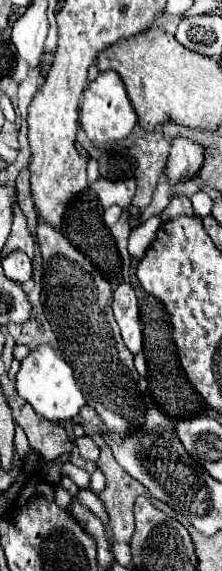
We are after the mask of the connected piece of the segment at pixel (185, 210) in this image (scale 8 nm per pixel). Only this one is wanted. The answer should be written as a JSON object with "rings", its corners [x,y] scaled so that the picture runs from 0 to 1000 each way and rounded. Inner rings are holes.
{"rings":[[[788,338],[770,345],[770,352],[761,352],[761,359],[734,366],[725,384],[734,387],[779,387],[779,384],[797,384],[815,377],[878,380],[878,373],[860,373],[860,352],[851,352],[851,345],[824,342],[824,338]]]}

